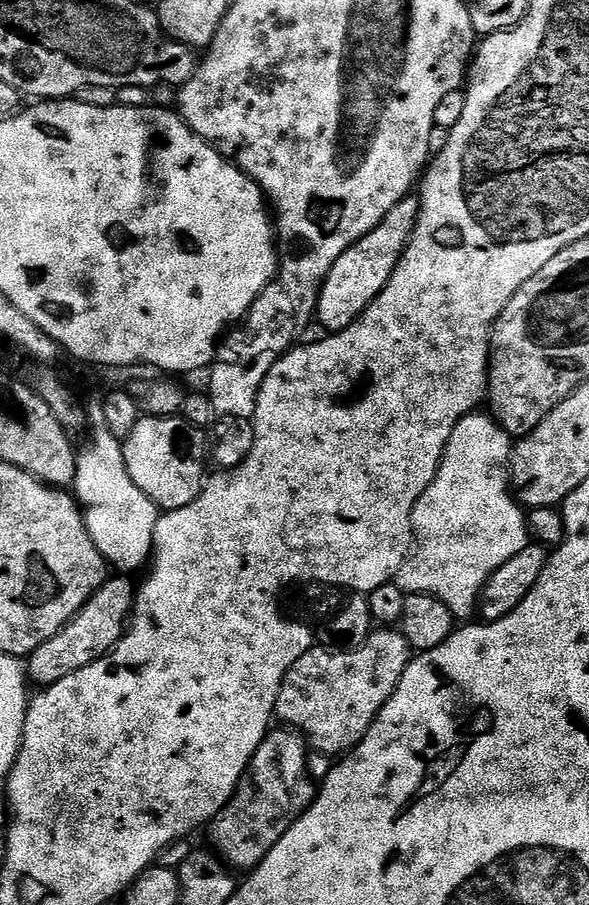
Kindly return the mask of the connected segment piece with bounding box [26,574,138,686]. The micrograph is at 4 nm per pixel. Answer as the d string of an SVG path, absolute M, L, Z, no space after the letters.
M116 574L105 580L88 600L87 606L62 631L42 642L42 646L38 646L38 650L27 657L26 671L33 685L51 686L54 682L62 682L70 674L83 672L87 664L99 664L103 656L115 649L138 600L137 585L132 585L128 580L131 579L124 574Z

